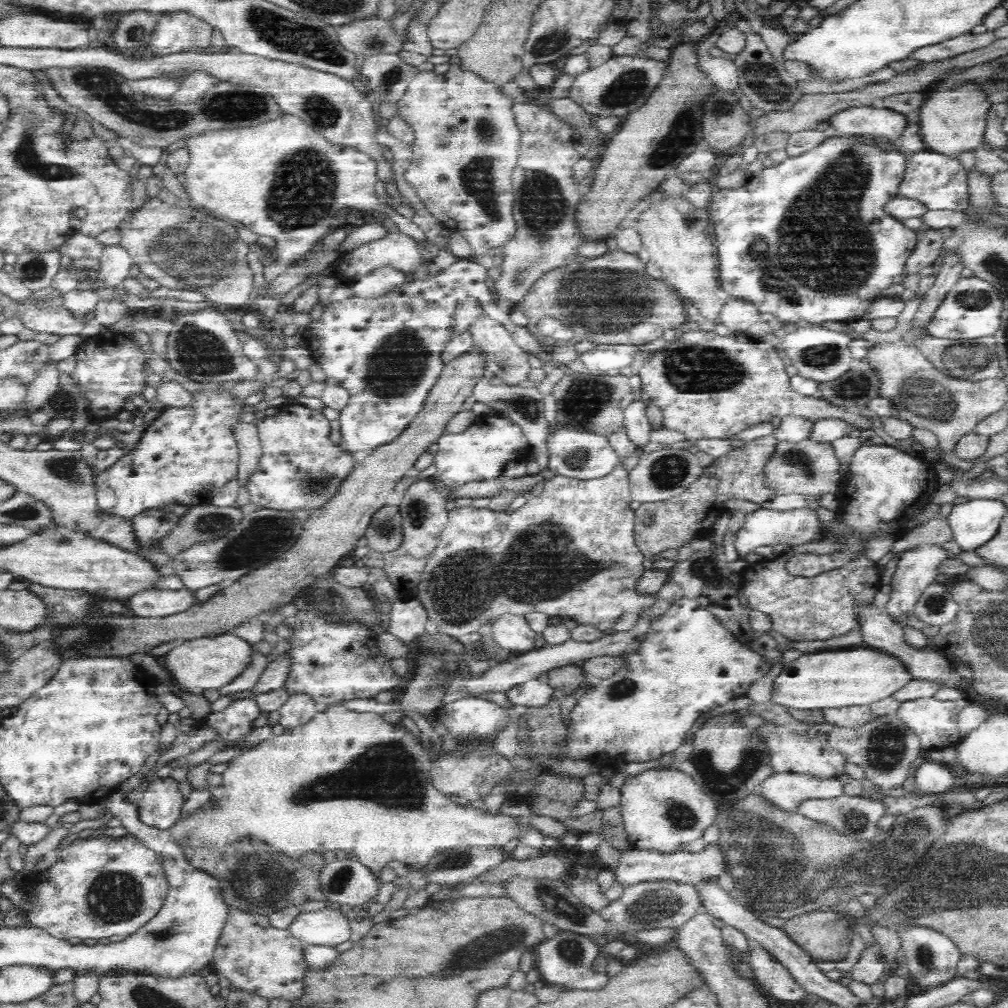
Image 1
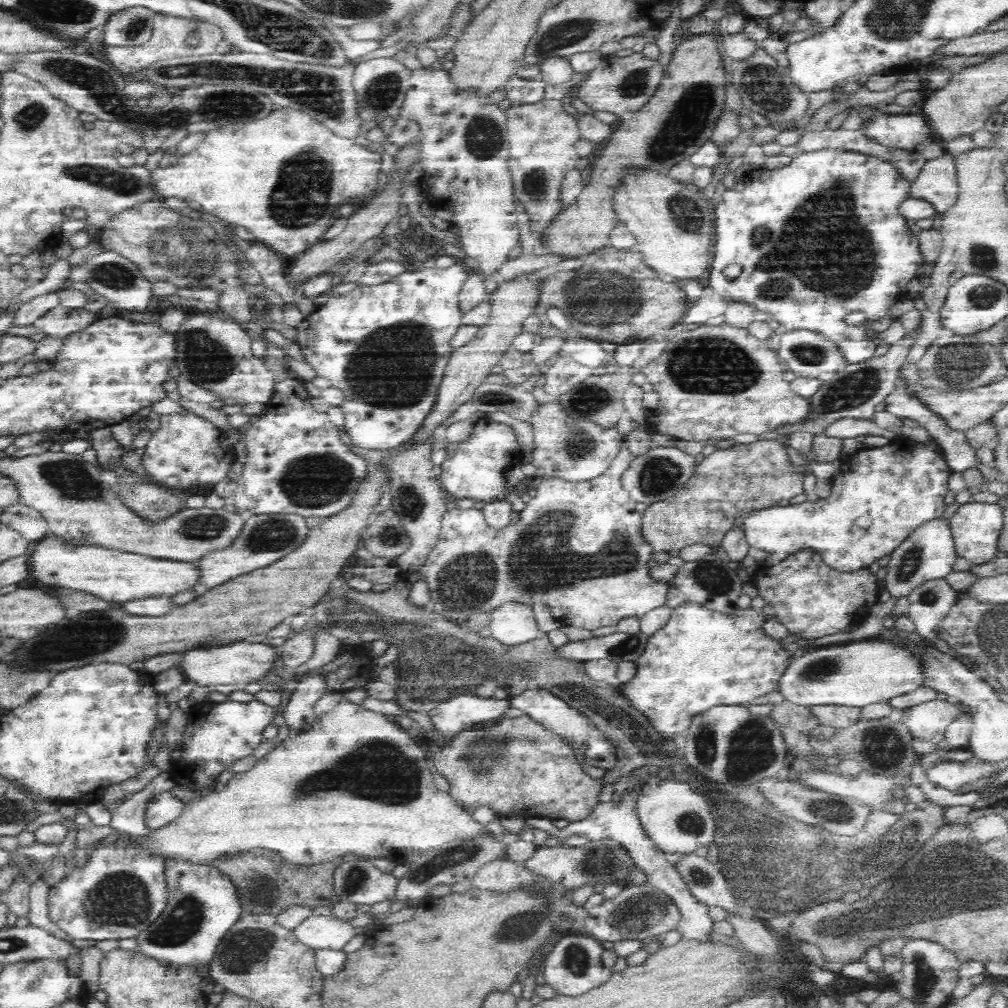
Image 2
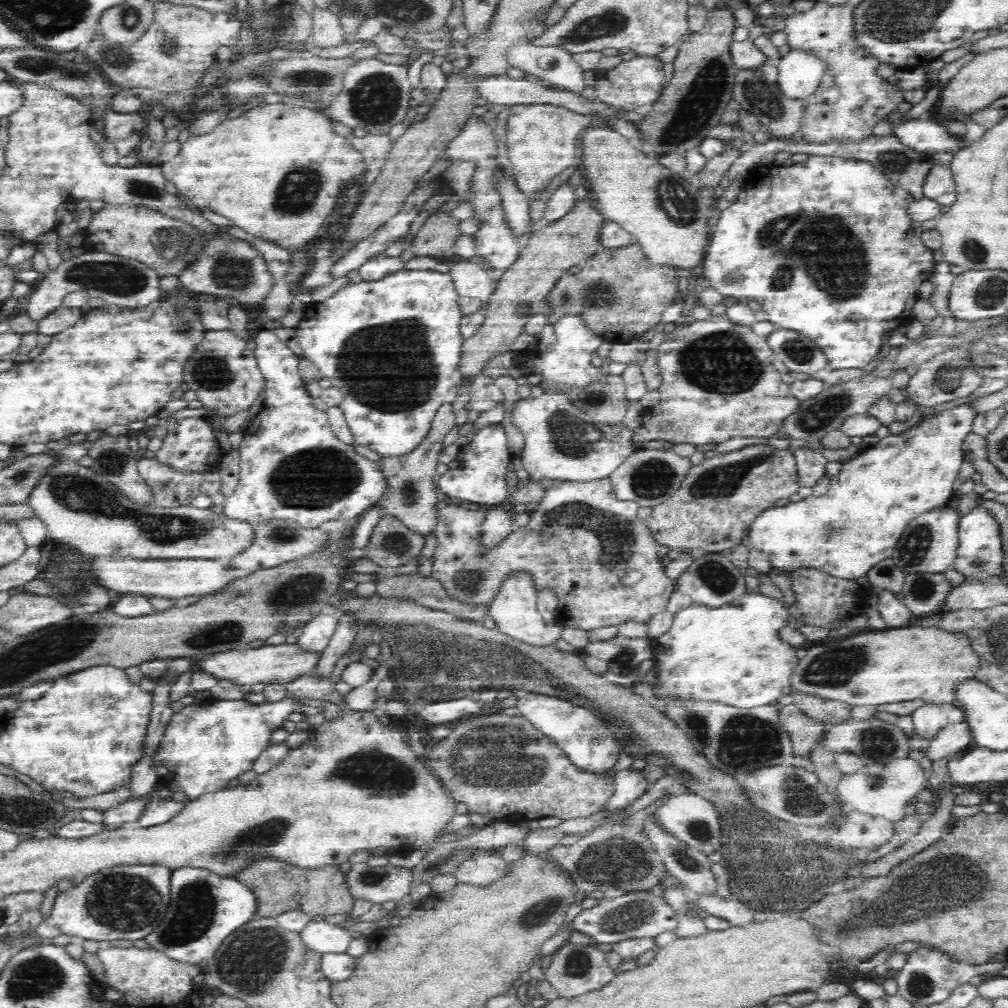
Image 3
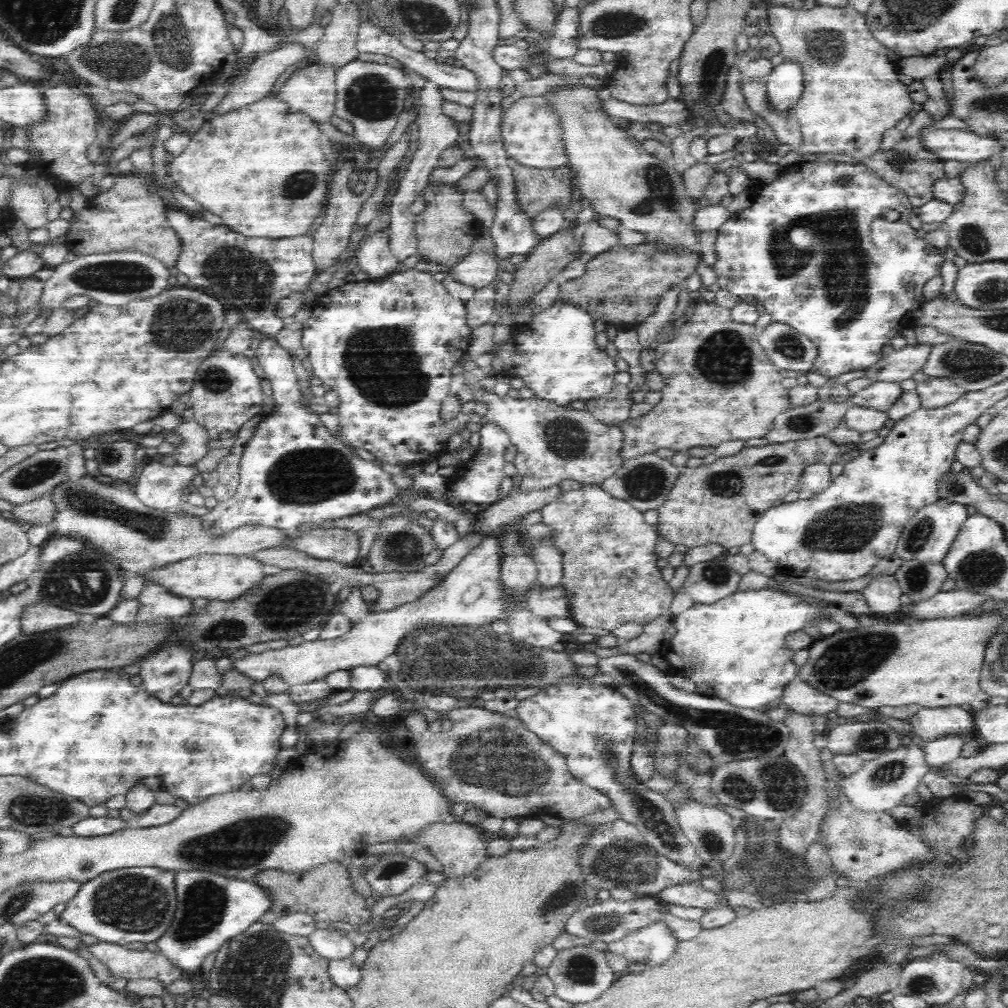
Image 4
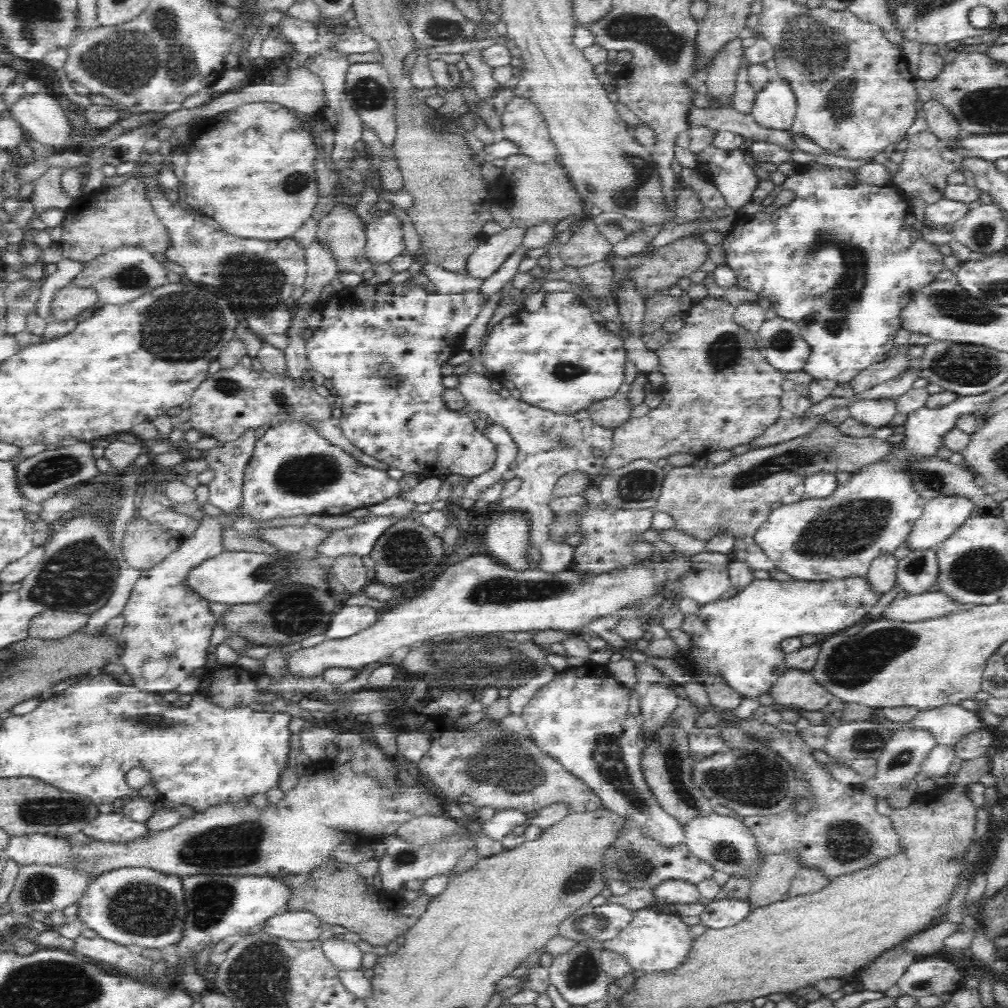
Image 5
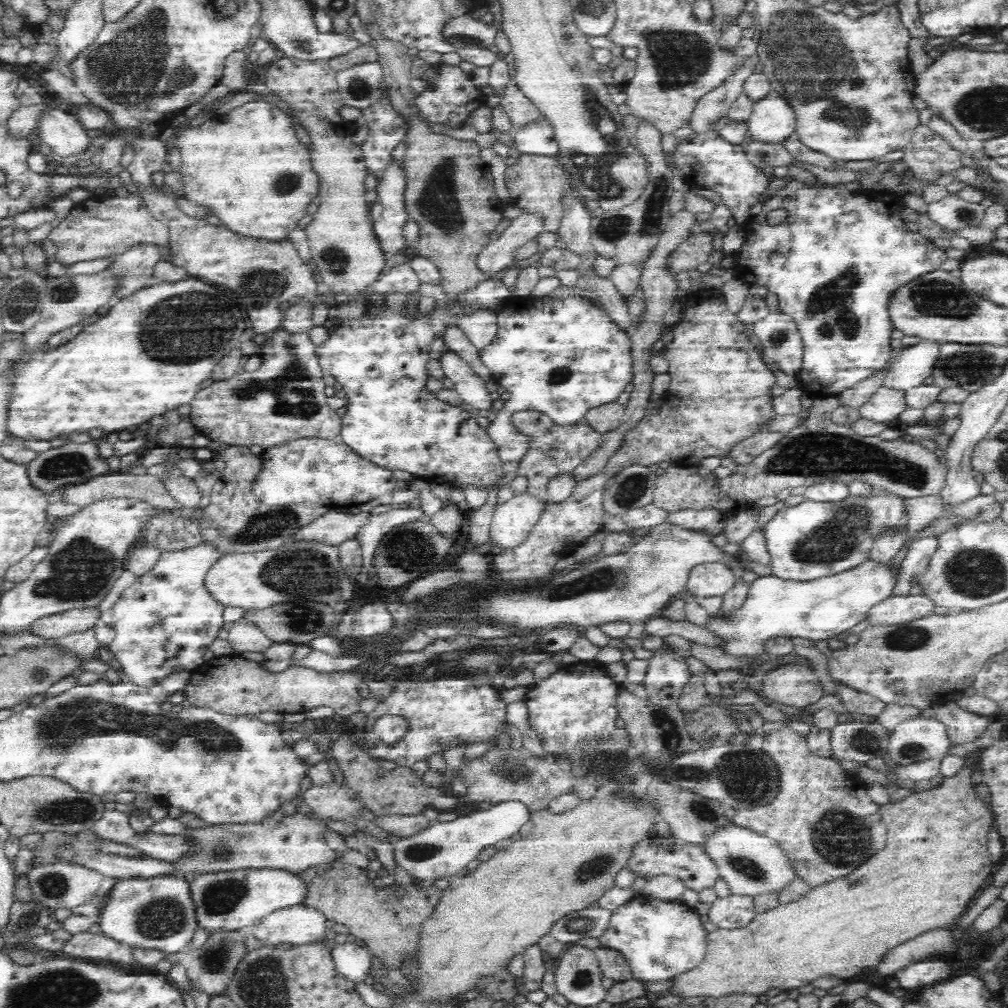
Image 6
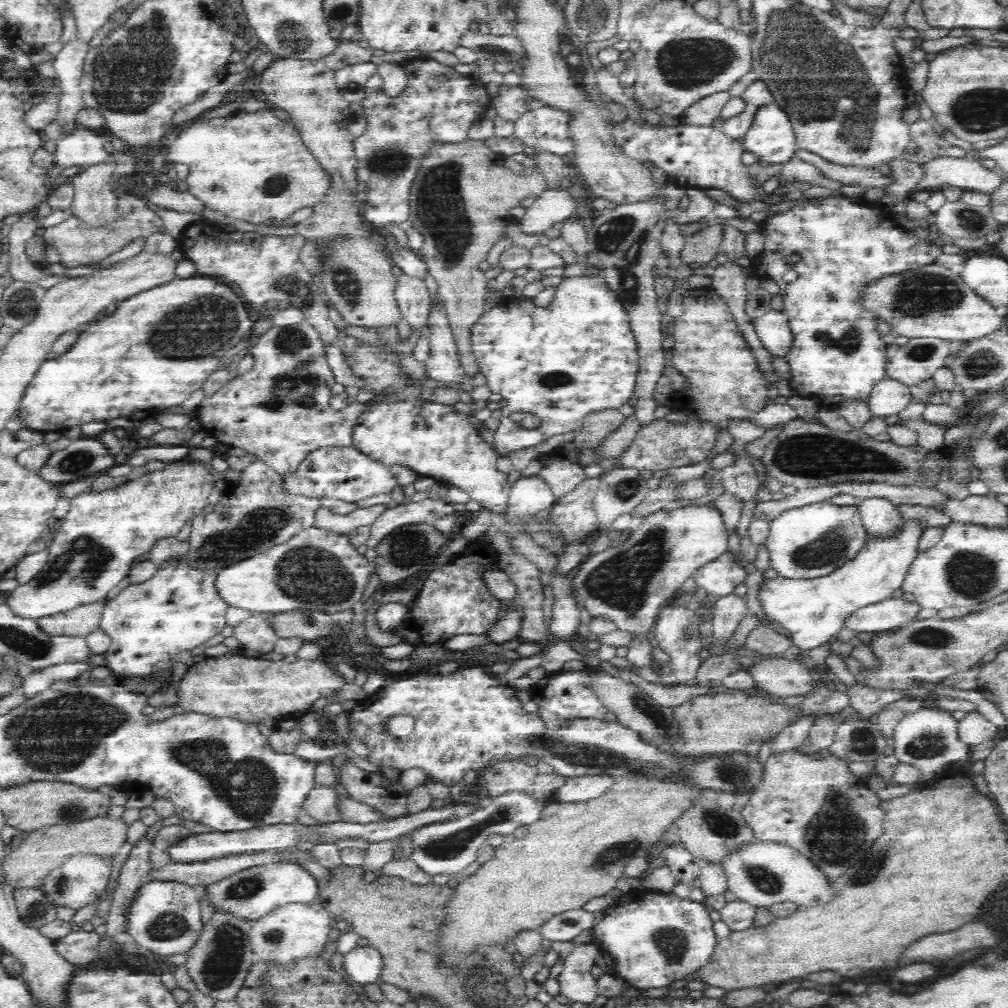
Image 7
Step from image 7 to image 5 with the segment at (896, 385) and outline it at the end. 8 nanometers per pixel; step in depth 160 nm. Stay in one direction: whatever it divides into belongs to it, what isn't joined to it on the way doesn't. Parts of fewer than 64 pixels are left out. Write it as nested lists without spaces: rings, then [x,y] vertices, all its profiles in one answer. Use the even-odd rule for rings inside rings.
[[[892,400],[856,401],[848,410],[850,418],[875,429],[891,426],[892,419],[897,414],[896,402]]]

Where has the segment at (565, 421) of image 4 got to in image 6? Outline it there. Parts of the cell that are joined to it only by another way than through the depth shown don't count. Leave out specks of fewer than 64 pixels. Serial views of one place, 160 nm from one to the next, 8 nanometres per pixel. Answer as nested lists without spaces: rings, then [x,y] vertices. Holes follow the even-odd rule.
[[[449,348],[439,359],[448,386],[460,395],[461,400],[476,410],[492,410],[492,396],[486,382],[476,375],[456,352]],[[535,410],[512,413],[510,419],[517,432],[527,438],[528,448],[519,461],[517,470],[518,476],[528,479],[525,494],[546,504],[550,482],[561,475],[571,474],[589,457],[592,457],[604,442],[604,433],[596,431],[588,423],[558,424],[552,420],[552,417]]]

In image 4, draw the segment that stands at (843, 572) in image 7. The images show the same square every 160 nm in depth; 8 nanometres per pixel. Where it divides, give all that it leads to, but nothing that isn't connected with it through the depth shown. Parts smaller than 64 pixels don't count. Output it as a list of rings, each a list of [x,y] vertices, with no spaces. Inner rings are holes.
[[[768,586],[735,592],[715,604],[696,603],[693,608],[674,616],[672,624],[675,633],[664,641],[658,651],[662,652],[673,673],[694,682],[699,695],[711,694],[736,708],[766,709],[770,702],[781,698],[788,684],[798,674],[792,661],[793,650],[785,643],[786,636],[824,620],[826,606],[816,598],[778,591]]]

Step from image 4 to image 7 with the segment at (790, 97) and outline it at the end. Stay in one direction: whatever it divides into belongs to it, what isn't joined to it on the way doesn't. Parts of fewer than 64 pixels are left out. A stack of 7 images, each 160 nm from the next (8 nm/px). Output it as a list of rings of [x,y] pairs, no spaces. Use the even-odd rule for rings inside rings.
[[[774,101],[758,107],[752,127],[742,138],[742,146],[760,157],[760,167],[786,164],[796,150],[792,122],[786,111]]]

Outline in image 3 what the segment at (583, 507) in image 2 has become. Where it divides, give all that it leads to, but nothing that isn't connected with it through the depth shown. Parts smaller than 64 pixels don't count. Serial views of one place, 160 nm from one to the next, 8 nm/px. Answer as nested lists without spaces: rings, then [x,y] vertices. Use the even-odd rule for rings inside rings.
[[[604,477],[600,480],[593,480],[590,482],[572,482],[572,481],[559,481],[555,483],[546,484],[543,495],[539,500],[538,508],[534,510],[530,516],[530,522],[524,528],[515,526],[512,532],[508,533],[508,536],[504,537],[504,540],[500,541],[500,544],[494,545],[489,549],[486,549],[482,545],[482,528],[483,528],[483,516],[479,509],[473,511],[470,509],[462,509],[459,505],[448,504],[446,507],[438,510],[438,522],[436,522],[436,528],[434,532],[436,535],[437,546],[433,556],[431,556],[431,577],[441,584],[444,589],[445,595],[453,600],[458,600],[462,604],[483,604],[486,607],[495,600],[500,592],[504,580],[508,579],[508,576],[512,574],[527,574],[532,579],[533,587],[540,592],[540,590],[552,590],[553,594],[558,599],[558,612],[556,616],[556,624],[563,625],[568,628],[577,628],[578,630],[596,630],[596,628],[602,628],[602,626],[618,626],[622,622],[628,622],[634,620],[634,622],[645,623],[658,612],[666,611],[668,606],[670,595],[675,589],[675,581],[666,576],[663,566],[661,565],[661,559],[657,555],[656,541],[653,539],[652,533],[646,525],[646,522],[638,519],[638,503],[632,501],[624,501],[616,498],[614,487],[612,487],[612,481],[610,477]]]

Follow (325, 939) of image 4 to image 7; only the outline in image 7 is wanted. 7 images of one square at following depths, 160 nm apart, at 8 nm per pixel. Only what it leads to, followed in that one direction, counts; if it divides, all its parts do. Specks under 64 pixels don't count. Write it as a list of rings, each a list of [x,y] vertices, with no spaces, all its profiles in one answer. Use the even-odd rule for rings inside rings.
[[[357,946],[343,955],[344,972],[352,982],[366,985],[375,983],[381,975],[383,960],[381,954],[368,946]]]

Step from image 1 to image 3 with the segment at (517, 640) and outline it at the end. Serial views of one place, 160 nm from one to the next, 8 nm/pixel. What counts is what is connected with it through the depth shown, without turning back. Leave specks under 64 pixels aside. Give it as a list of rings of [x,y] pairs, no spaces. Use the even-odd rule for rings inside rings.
[[[512,574],[504,580],[498,596],[489,605],[489,615],[495,622],[495,628],[501,634],[532,645],[554,645],[561,637],[563,625],[546,624],[537,612],[537,590],[527,574]]]

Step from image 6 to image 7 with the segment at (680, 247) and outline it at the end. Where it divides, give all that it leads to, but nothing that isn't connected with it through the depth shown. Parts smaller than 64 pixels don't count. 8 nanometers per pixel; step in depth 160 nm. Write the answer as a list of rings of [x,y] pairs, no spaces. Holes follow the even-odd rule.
[[[724,224],[708,225],[687,237],[680,251],[680,260],[684,264],[696,262],[699,266],[710,262],[719,252]]]

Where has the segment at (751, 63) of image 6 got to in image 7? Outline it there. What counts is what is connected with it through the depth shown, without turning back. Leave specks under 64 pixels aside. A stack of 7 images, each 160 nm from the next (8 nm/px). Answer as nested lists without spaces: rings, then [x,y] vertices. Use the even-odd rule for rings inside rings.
[[[728,91],[715,92],[687,108],[681,120],[685,125],[711,126],[714,120],[720,116],[722,108],[726,106],[726,102],[730,98],[730,92]]]

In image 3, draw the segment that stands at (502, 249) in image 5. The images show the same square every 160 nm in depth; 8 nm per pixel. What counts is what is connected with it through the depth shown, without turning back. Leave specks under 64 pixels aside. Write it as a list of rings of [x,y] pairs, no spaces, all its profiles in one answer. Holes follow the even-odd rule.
[[[470,260],[450,265],[449,272],[459,296],[486,302],[495,289],[491,286],[489,271],[484,267],[484,264]]]

